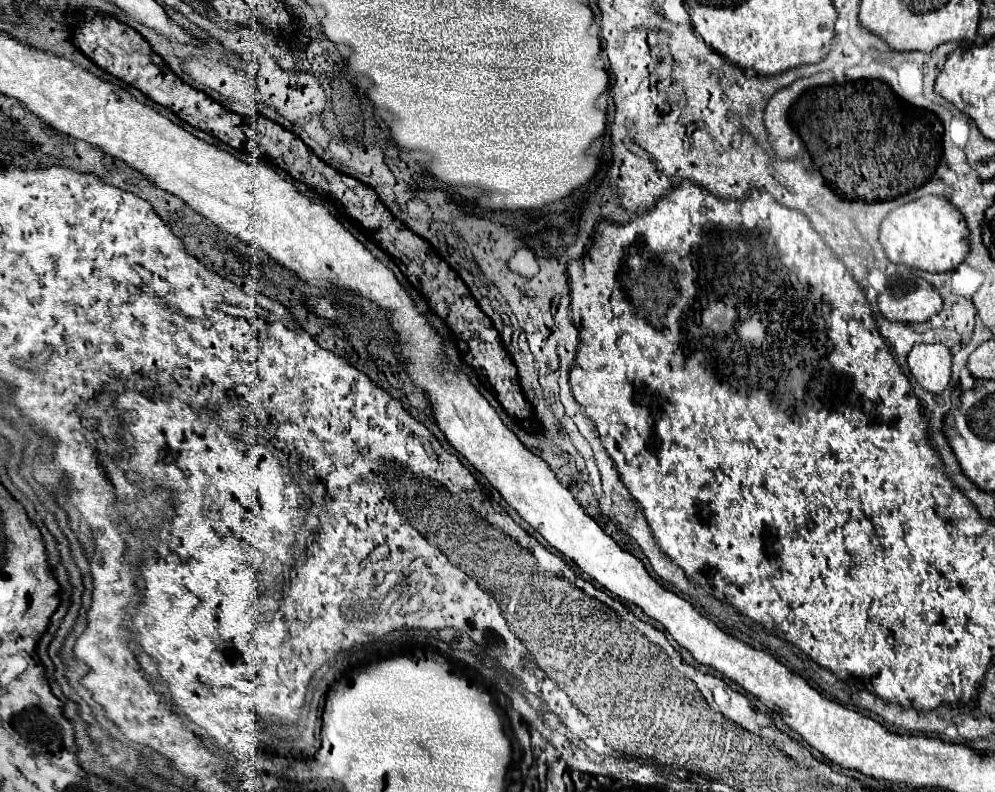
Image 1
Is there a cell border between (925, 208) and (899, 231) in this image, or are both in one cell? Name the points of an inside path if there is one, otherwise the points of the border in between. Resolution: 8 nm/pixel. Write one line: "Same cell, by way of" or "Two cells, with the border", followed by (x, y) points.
Same cell, by way of (913, 221)

